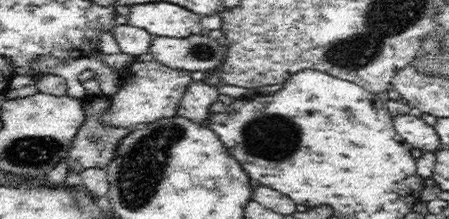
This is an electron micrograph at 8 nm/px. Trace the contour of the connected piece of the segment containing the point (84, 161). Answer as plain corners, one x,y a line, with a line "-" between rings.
105,92
97,96
84,95
81,99
81,105
83,105
83,111
85,111
85,120
83,120
83,126
80,126
77,130
72,145
67,151
67,156
65,156
67,168
79,174
85,168
104,168
105,165
108,165
116,155
116,148
122,138
125,138
132,131
131,128
119,128
110,124
107,126
102,122
102,116
110,105
110,97

